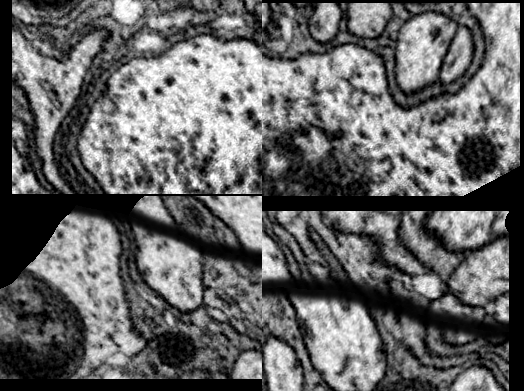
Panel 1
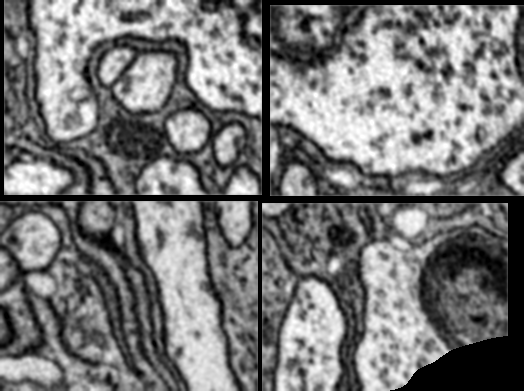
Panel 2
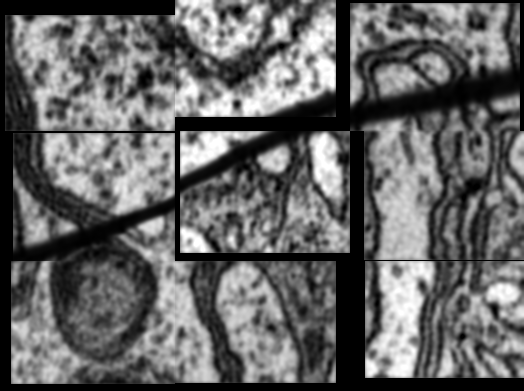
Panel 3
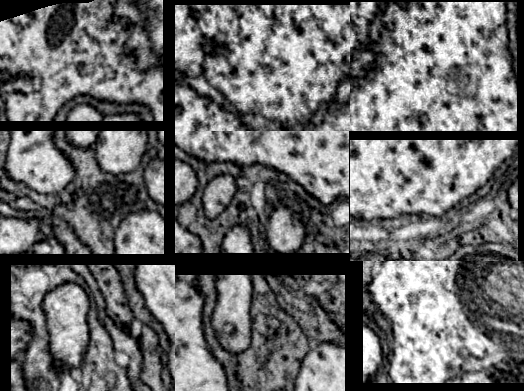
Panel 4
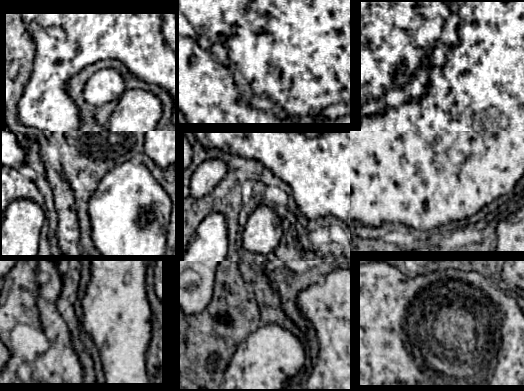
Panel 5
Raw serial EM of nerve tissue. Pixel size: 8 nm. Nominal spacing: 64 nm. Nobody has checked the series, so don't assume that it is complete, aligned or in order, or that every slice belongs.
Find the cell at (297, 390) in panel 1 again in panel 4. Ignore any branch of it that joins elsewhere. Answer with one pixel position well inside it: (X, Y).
(234, 285)

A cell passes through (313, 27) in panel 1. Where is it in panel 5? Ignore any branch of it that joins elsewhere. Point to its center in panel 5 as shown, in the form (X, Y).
(211, 172)

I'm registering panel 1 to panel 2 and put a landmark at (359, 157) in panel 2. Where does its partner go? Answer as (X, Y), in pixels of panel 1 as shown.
(218, 44)

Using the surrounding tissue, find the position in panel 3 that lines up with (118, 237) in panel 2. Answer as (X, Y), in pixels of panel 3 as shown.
(452, 169)

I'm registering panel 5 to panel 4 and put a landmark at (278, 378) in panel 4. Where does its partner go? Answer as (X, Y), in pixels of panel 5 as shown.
(225, 341)

